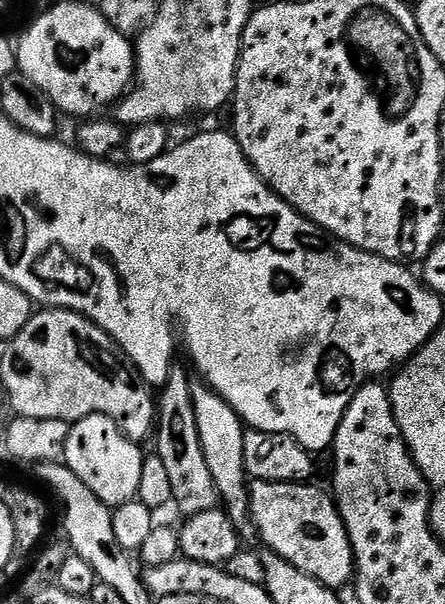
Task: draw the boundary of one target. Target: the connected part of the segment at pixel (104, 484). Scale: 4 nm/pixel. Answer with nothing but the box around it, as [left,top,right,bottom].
[62,413,145,507]

